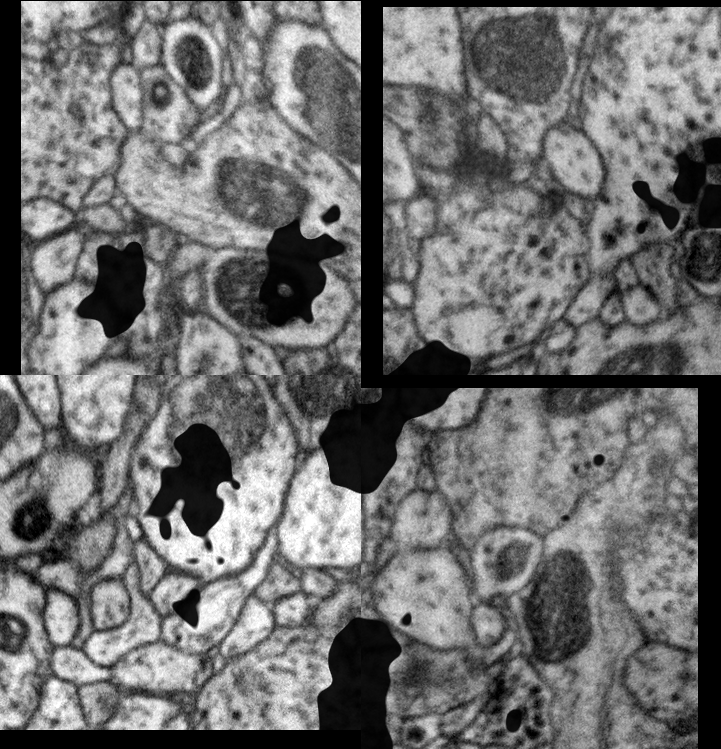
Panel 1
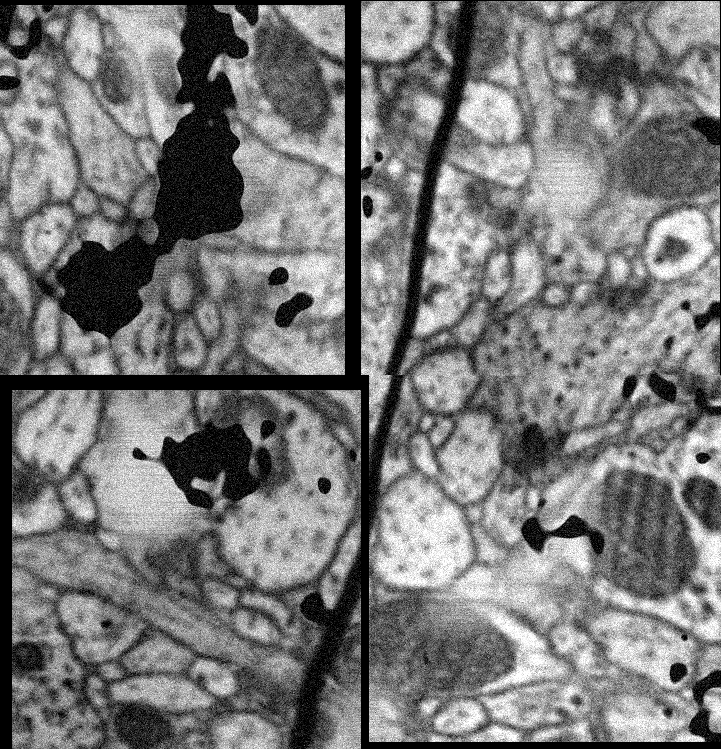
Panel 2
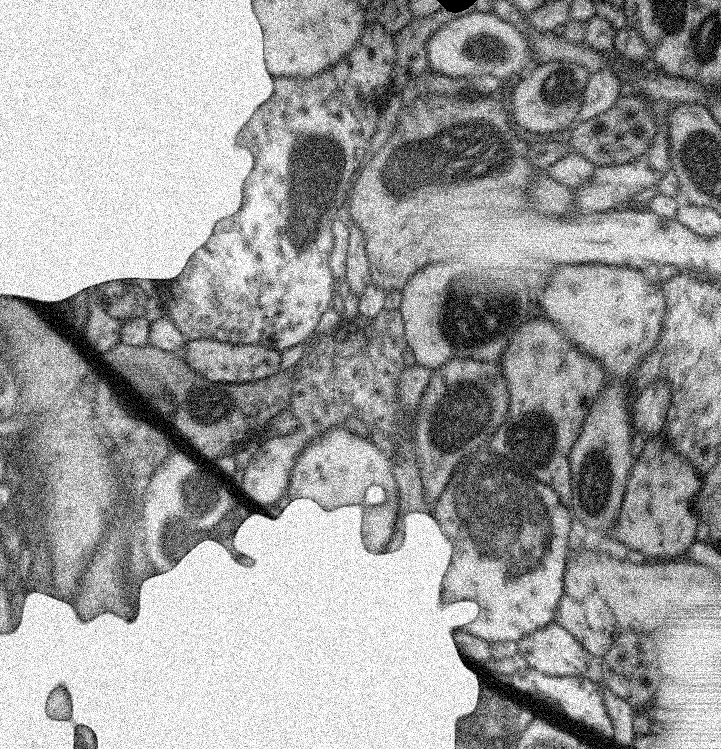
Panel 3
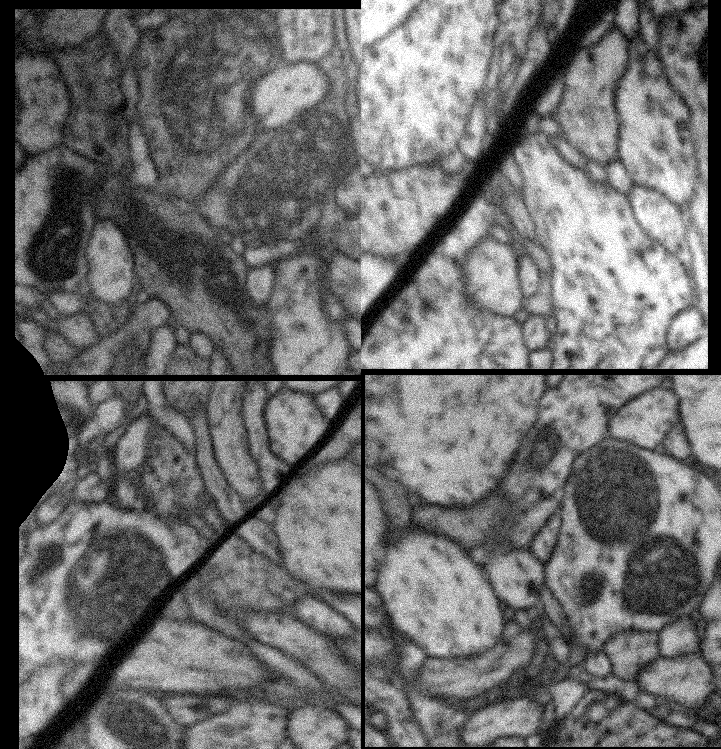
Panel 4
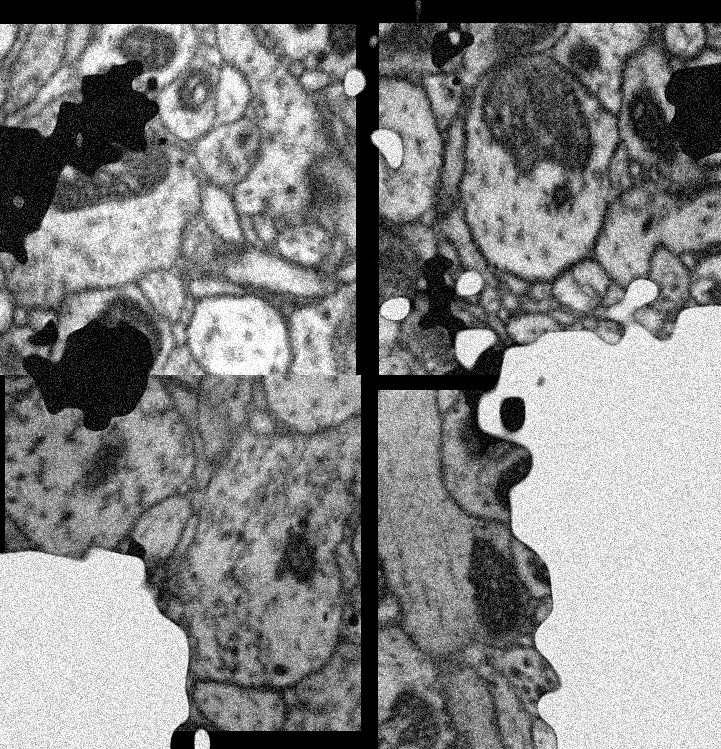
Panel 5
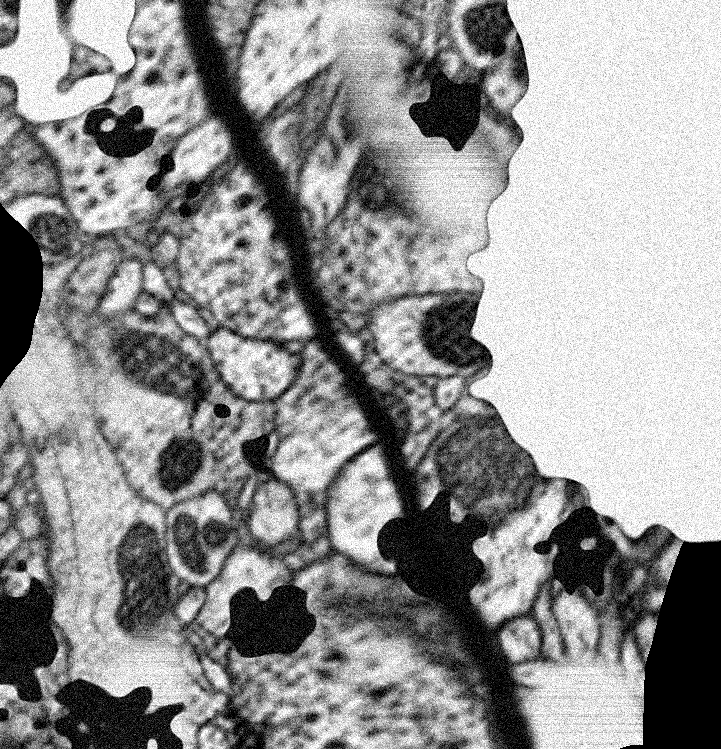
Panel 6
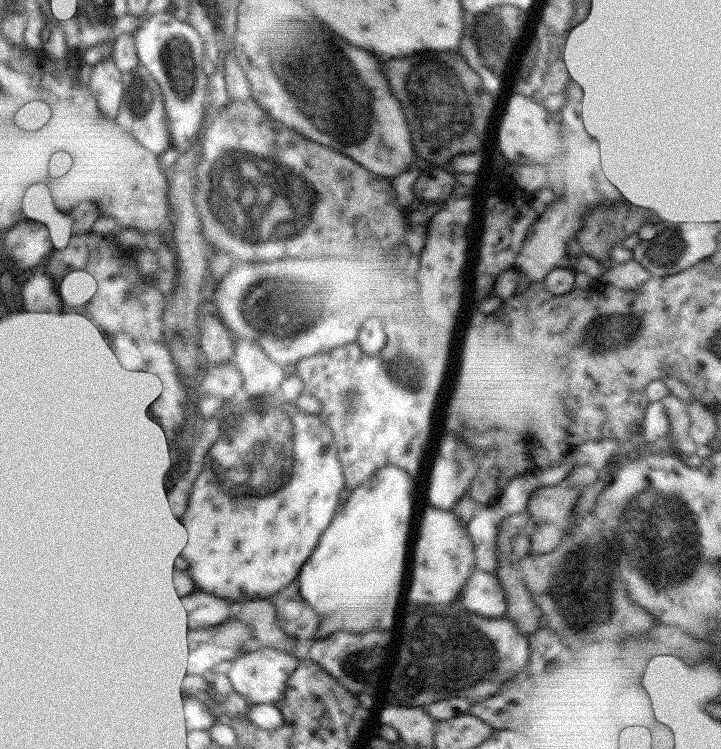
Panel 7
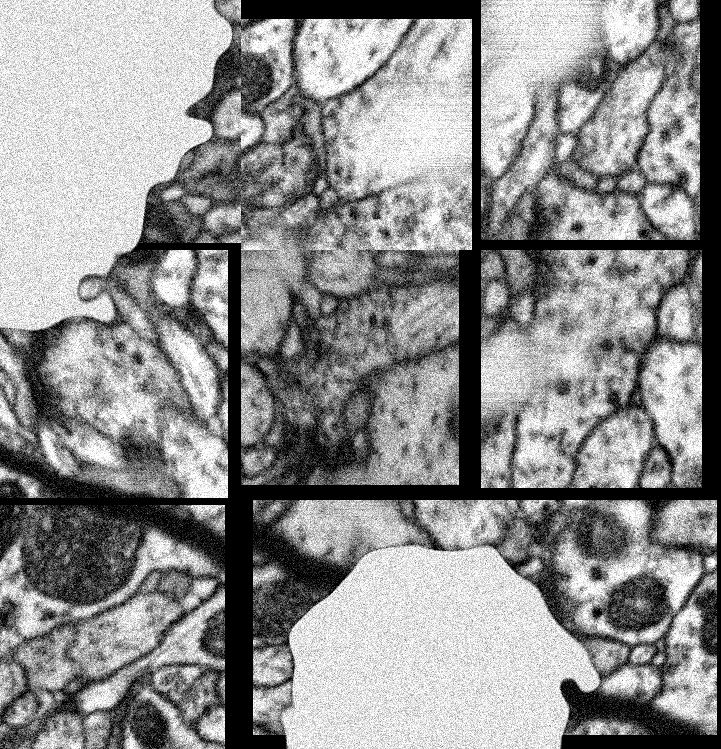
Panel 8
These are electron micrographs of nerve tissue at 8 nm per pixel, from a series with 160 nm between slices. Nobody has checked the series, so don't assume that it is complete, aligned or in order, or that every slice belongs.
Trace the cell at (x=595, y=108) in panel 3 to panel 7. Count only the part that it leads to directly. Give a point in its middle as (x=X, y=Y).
(x=105, y=84)

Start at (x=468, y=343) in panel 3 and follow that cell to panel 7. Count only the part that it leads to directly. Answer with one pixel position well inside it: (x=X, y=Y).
(x=296, y=310)

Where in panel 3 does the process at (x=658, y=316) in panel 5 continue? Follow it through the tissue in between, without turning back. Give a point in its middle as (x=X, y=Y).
(x=622, y=717)

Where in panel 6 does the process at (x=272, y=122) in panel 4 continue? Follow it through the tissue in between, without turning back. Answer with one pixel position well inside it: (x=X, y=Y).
(x=201, y=155)

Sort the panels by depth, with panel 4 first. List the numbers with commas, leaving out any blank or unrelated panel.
4, 8, 2, 7, 1, 6, 5, 3

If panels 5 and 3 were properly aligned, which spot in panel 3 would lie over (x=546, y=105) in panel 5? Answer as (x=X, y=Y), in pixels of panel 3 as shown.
(x=506, y=491)

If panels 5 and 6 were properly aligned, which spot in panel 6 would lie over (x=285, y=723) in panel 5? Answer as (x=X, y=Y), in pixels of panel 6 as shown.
(x=296, y=372)

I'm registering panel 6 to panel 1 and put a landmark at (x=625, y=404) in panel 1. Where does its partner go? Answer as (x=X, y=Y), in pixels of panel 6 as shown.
(x=90, y=370)

